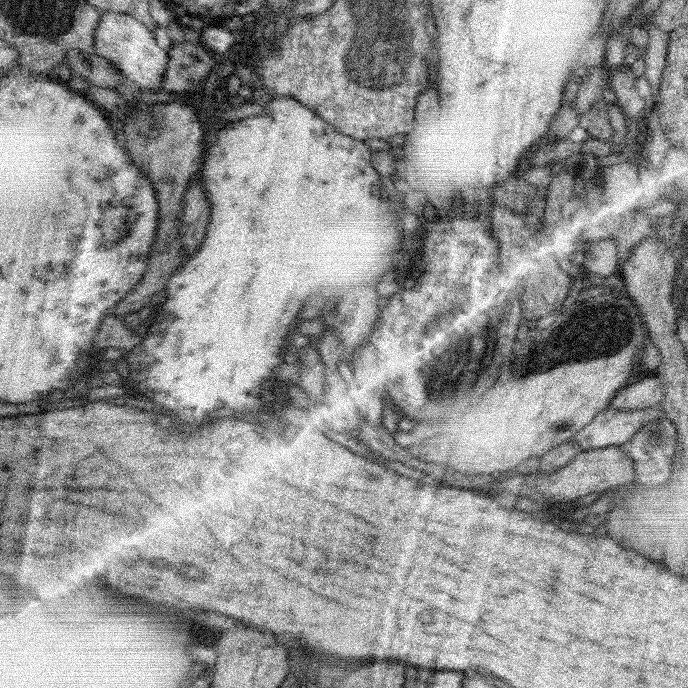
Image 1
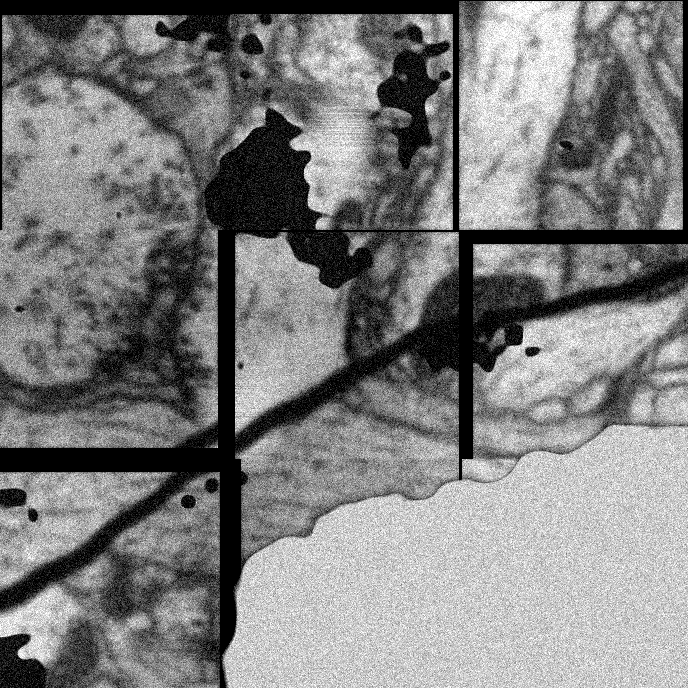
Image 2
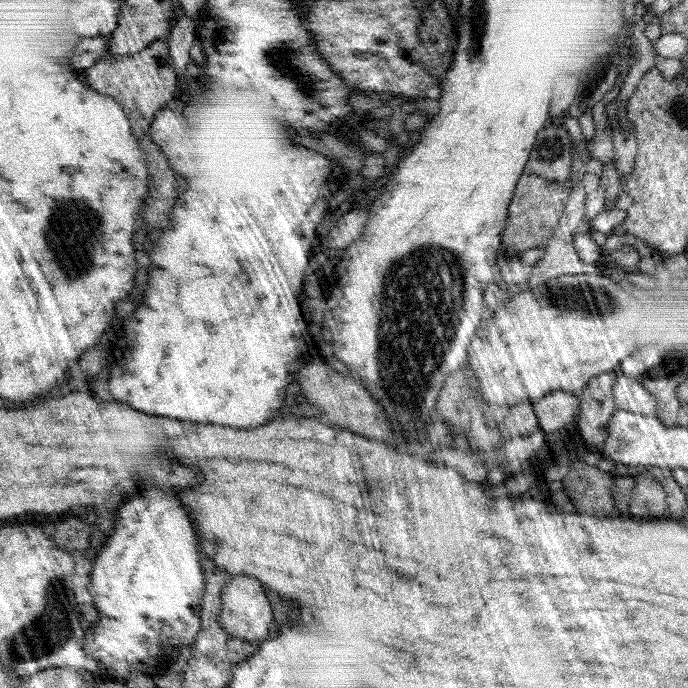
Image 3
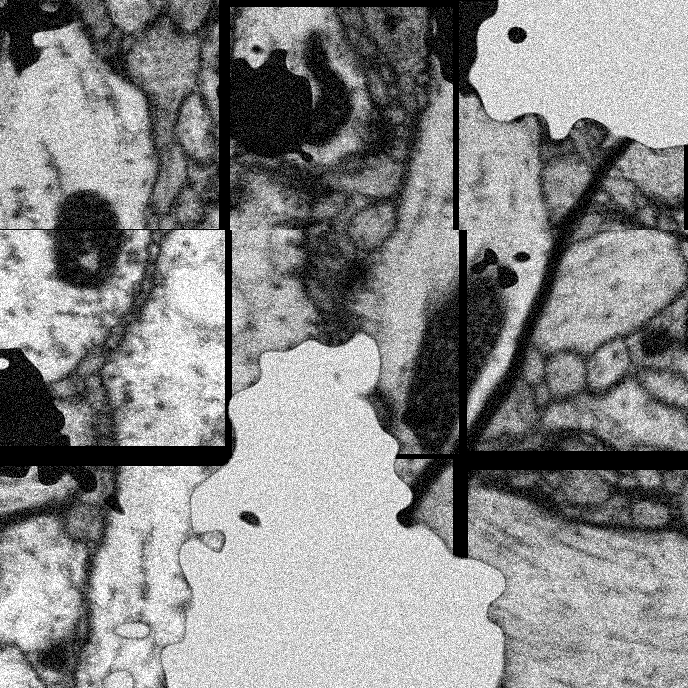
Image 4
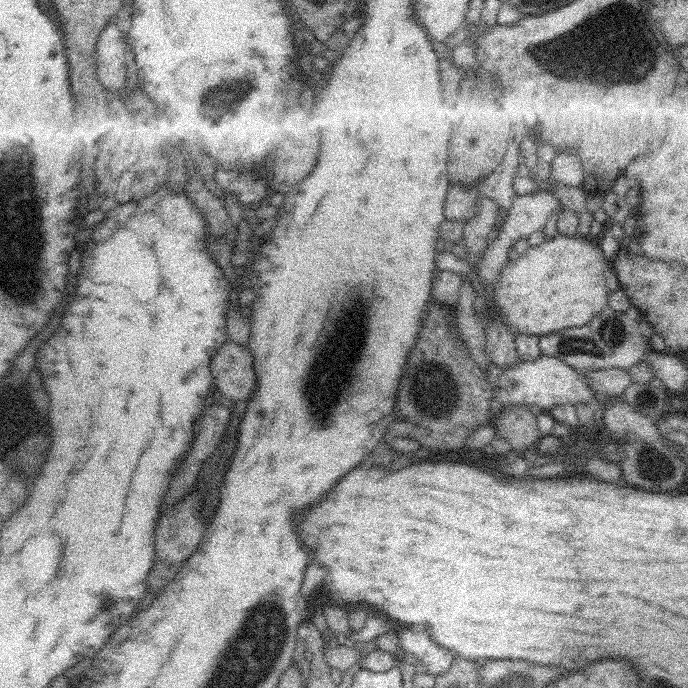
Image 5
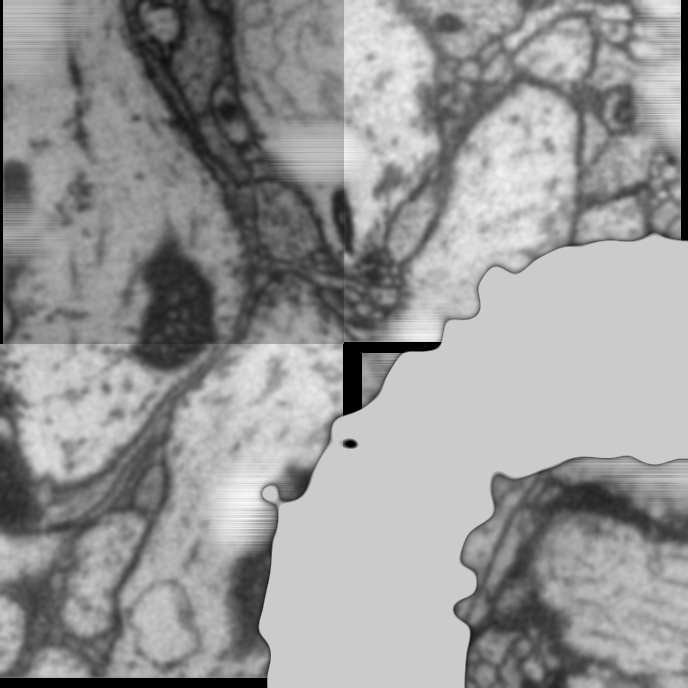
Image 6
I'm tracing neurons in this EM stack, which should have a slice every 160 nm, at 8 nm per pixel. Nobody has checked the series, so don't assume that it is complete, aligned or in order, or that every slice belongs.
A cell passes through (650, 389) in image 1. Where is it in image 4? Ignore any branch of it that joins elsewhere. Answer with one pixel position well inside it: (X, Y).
(671, 388)

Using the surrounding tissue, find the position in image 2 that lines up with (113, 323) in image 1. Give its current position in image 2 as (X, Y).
(145, 277)

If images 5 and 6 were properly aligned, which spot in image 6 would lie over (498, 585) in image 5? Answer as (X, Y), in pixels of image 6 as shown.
(652, 633)

